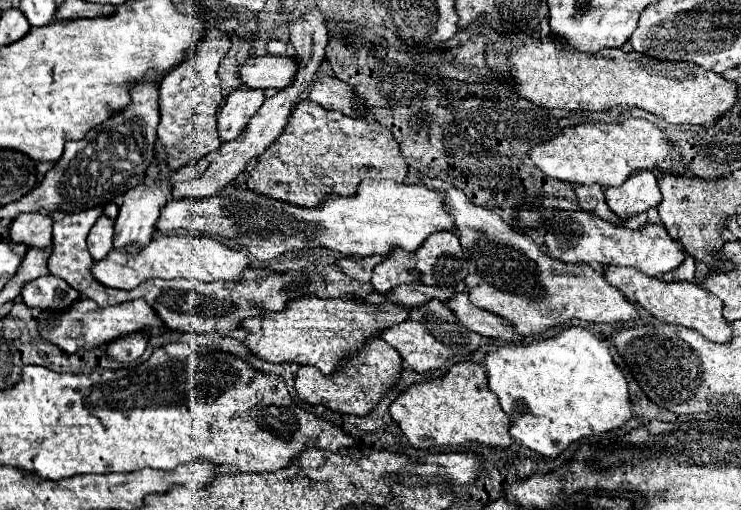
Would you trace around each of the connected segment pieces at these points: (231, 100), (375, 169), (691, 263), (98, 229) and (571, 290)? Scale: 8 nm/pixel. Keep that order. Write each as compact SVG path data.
M259 88L231 90L223 108L217 114L217 130L221 140L235 140L245 130L249 118L265 102L265 92Z
M303 100L293 108L281 136L257 156L255 168L247 174L247 186L271 198L313 208L319 206L327 192L339 196L355 194L363 178L391 178L403 182L407 170L409 166L391 130L381 124L367 124L359 118L329 112L311 100Z
M685 252L685 260L681 262L681 266L677 266L677 270L671 270L671 272L659 276L659 278L661 280L667 280L667 282L671 282L671 280L693 282L693 278L695 278L695 258Z
M105 214L99 216L87 236L89 252L95 260L105 258L105 254L113 250L113 232L115 232L115 220L111 220Z
M423 174L419 178L423 186L445 194L445 210L453 214L467 258L469 274L465 284L469 300L483 310L507 318L521 336L541 334L551 326L567 324L571 318L607 324L639 318L635 306L589 264L565 264L547 256L529 234L513 230L496 213L476 206L453 184Z

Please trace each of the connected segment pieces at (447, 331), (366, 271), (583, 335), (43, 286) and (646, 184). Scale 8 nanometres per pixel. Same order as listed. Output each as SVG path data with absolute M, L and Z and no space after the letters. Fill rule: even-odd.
M429 300L423 306L415 306L409 310L409 316L405 322L395 324L379 334L387 344L391 344L403 358L405 366L417 372L431 372L441 368L449 358L453 356L465 356L479 346L487 344L487 338L481 334L475 334L459 324L457 328L457 318L447 310L447 306L439 300Z
M369 256L369 258L361 258L361 260L353 260L353 258L341 258L337 260L337 268L347 274L349 278L353 280L359 280L359 282L365 282L365 280L371 280L371 270L375 264L383 262L383 256Z
M567 326L559 334L533 344L507 344L495 348L485 356L485 368L491 392L497 394L503 412L511 420L509 434L513 440L543 456L557 456L583 436L621 428L633 412L627 380L619 366L613 362L607 342L601 342L581 326Z
M53 274L35 278L29 284L25 284L21 296L27 306L47 308L47 310L65 310L65 306L71 306L73 300L81 298L77 290L69 288L65 280Z
M649 170L633 172L621 186L607 186L605 200L617 216L631 216L647 212L661 202L661 192L655 174Z

